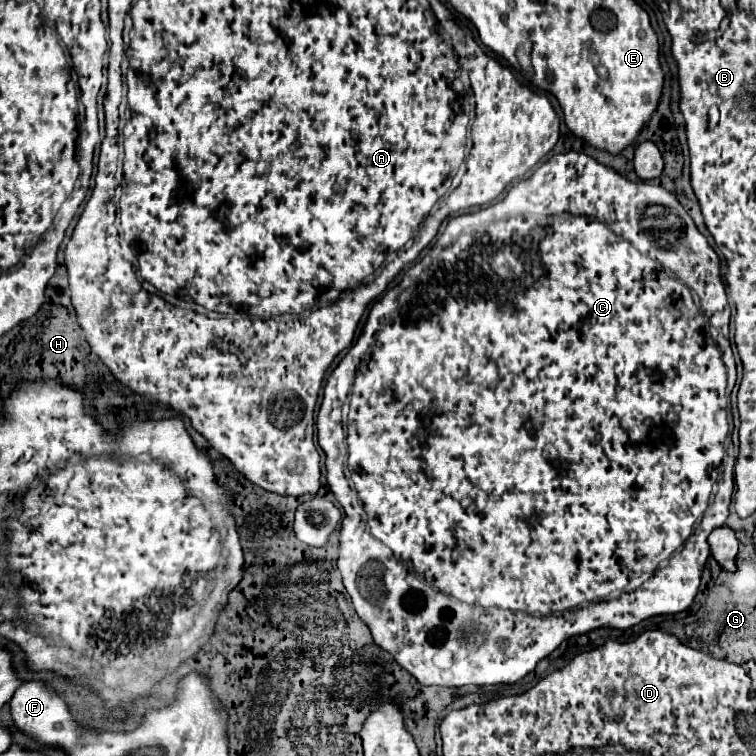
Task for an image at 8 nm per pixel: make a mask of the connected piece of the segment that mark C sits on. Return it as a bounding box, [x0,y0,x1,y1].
[317,152,737,686]

